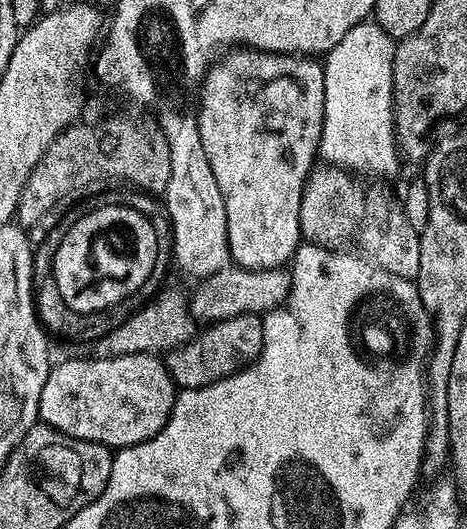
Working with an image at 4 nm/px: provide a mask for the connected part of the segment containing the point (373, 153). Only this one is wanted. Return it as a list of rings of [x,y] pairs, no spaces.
[[[374,20],[362,21],[353,27],[337,47],[326,54],[322,62],[325,75],[325,115],[319,140],[318,156],[332,166],[355,175],[368,173],[371,177],[391,177],[399,169],[401,154],[395,144],[395,96],[393,95],[393,59],[396,42],[376,25]]]

